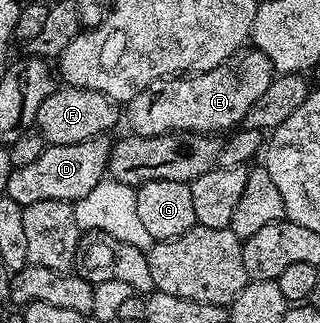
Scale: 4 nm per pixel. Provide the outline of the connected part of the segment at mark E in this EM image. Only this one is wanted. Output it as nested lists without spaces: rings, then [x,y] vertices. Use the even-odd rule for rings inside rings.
[[[254,47],[237,50],[217,67],[204,73],[176,75],[154,81],[125,105],[125,125],[137,137],[166,133],[210,133],[223,135],[234,130],[245,115],[261,99],[265,87],[276,76],[274,67],[265,54]]]

